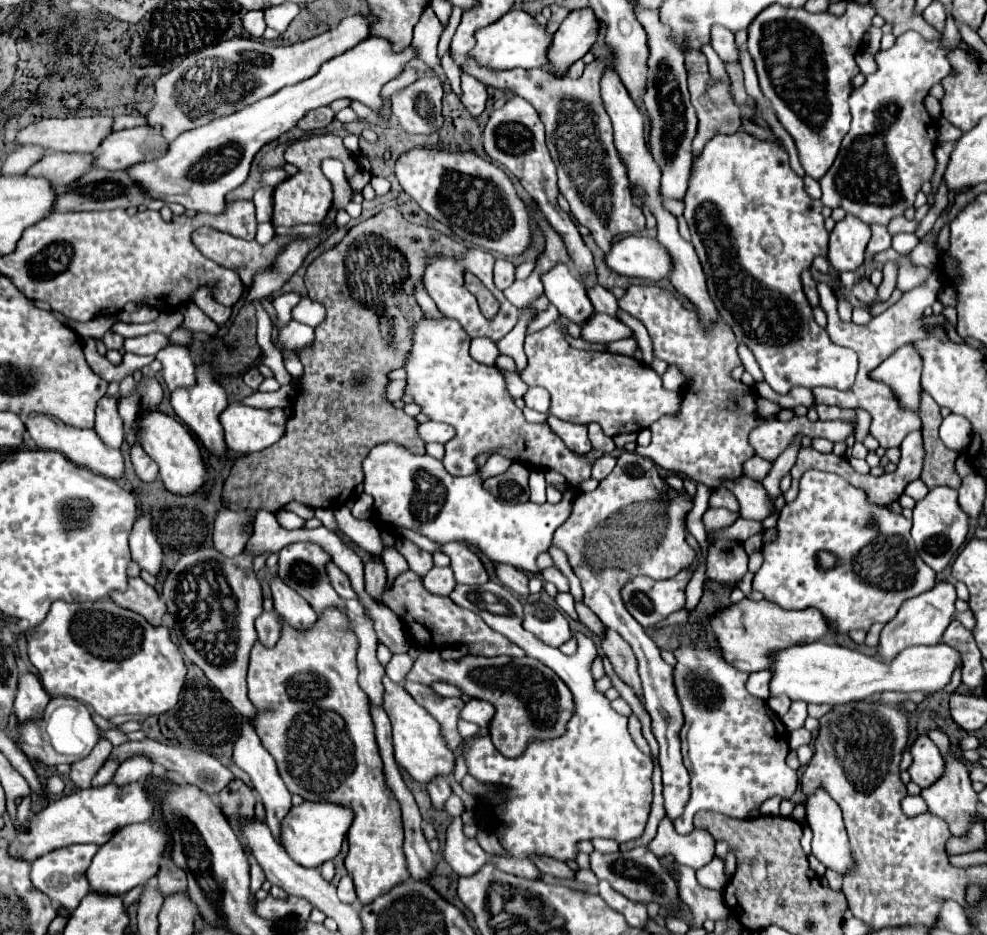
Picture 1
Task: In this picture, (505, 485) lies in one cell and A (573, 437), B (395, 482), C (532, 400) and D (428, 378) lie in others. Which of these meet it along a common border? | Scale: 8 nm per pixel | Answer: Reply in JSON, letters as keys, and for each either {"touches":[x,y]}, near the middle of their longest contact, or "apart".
{"A":"apart","B":{"touches":[499,499]},"C":"apart","D":{"touches":[523,463]}}

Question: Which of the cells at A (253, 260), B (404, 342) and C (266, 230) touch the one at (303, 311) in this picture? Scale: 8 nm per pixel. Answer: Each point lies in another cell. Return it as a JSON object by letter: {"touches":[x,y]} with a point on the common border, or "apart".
{"A":"apart","B":{"touches":[321,304]},"C":"apart"}

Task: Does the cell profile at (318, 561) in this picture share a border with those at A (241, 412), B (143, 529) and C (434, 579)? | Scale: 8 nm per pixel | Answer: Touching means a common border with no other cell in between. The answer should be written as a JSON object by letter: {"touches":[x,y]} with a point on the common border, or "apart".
{"A":"apart","B":"apart","C":"apart"}

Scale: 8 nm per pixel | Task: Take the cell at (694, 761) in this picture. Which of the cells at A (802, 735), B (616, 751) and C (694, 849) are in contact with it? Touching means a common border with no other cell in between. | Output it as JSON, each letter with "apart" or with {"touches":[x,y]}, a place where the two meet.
{"A":{"touches":[788,742]},"B":"apart","C":{"touches":[679,833]}}

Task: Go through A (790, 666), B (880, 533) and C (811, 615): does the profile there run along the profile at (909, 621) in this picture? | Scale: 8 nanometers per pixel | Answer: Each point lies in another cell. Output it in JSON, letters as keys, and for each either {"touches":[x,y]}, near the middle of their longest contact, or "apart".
{"A":{"touches":[904,649]},"B":{"touches":[909,599]},"C":"apart"}

